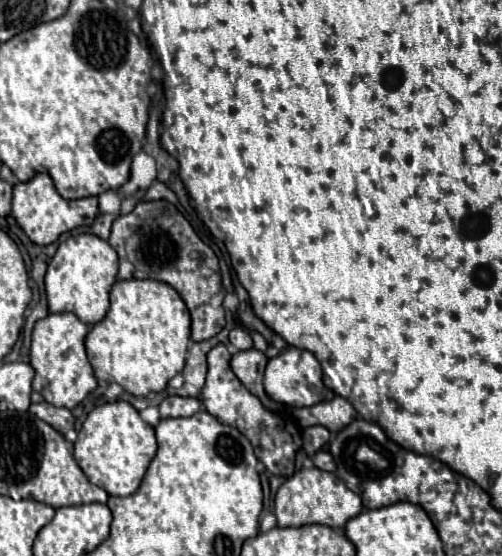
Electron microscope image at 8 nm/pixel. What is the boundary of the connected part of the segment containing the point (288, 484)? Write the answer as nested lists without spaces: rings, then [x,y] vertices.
[[[306,468],[290,476],[276,492],[274,498],[274,514],[278,518],[278,526],[306,526],[306,524],[322,524],[334,530],[342,530],[344,524],[362,512],[362,498],[348,490],[346,484],[332,472],[324,472],[318,468]]]

